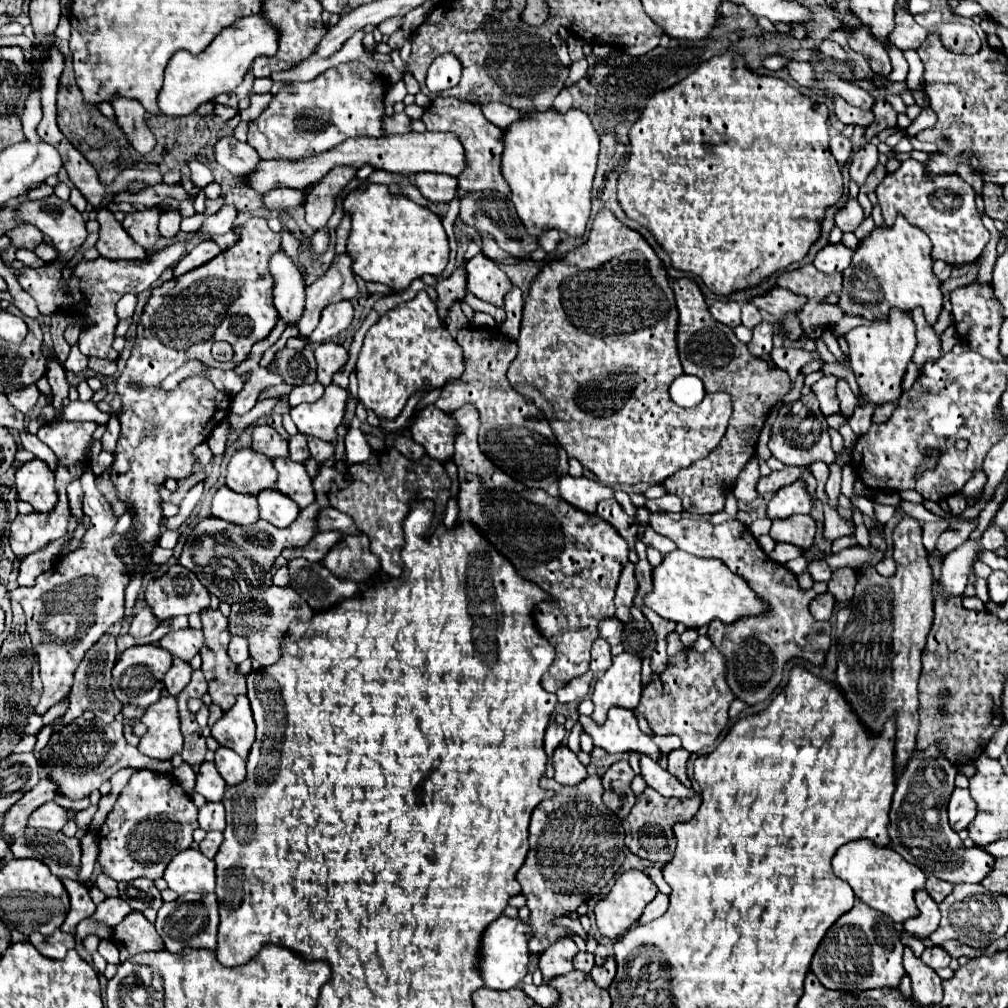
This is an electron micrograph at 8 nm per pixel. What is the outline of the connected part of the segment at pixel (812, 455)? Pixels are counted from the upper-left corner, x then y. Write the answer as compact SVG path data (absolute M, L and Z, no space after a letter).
M807 395L807 397L801 397L797 403L789 403L785 407L779 409L779 415L777 419L773 421L773 427L771 427L771 439L769 439L769 451L775 459L779 459L783 465L801 465L801 467L807 467L811 465L815 459L819 461L825 461L829 465L829 461L833 463L835 461L835 451L831 449L831 437L829 437L829 425L825 421L825 415L821 413L819 409L819 403L815 401L813 395Z

